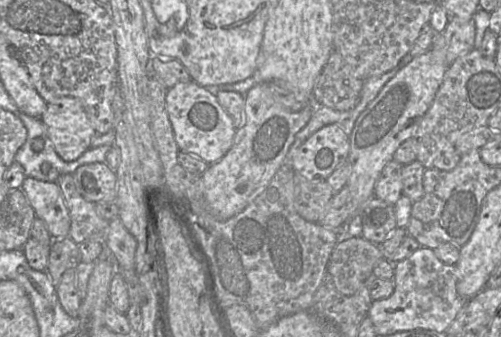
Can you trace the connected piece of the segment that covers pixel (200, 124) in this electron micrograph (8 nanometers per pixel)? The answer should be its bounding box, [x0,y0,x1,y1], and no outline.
[165,80,237,164]

